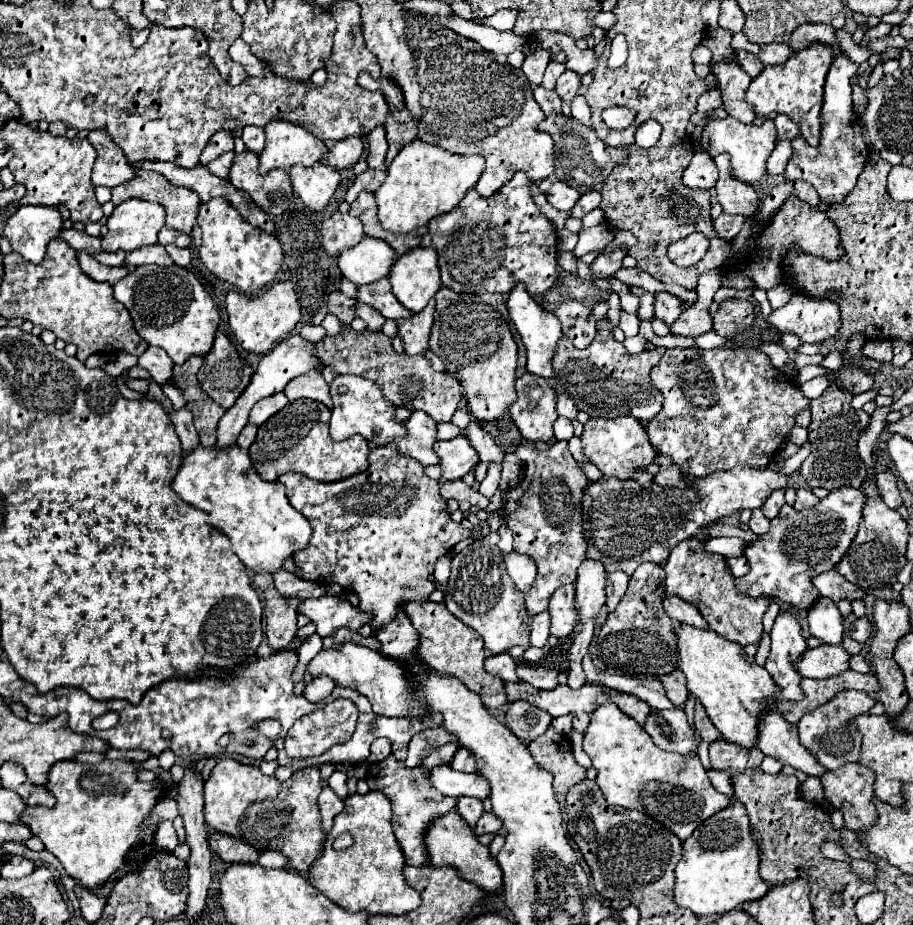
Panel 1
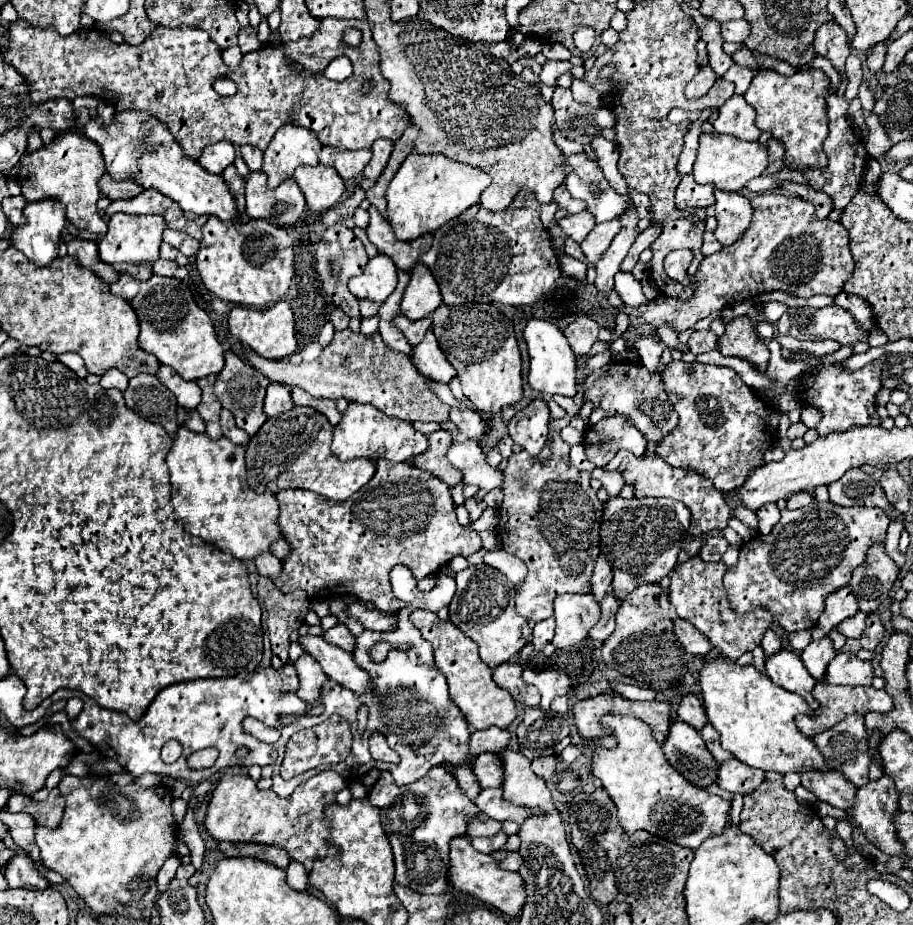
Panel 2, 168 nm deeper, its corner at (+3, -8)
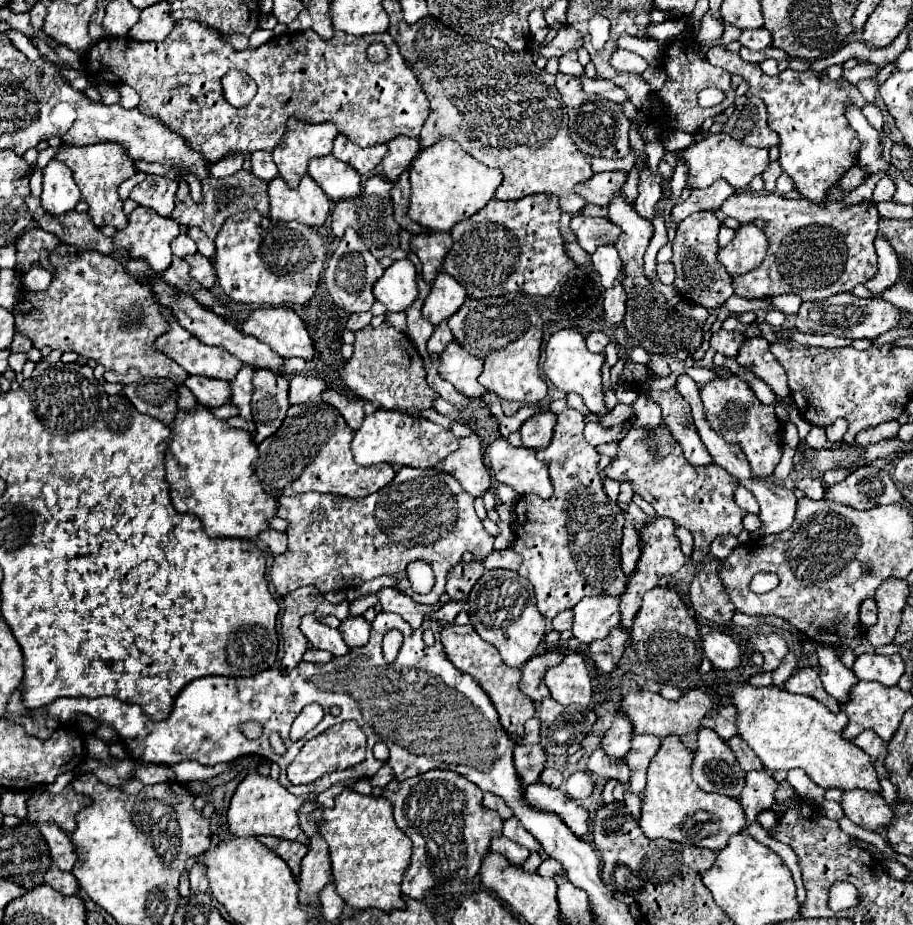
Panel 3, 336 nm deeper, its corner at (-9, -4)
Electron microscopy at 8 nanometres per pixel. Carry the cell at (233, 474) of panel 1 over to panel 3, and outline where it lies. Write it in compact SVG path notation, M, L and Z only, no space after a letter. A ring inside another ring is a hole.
M202 404L192 410L178 410L174 424L170 426L172 438L166 450L166 480L170 484L172 504L182 514L194 514L200 518L202 528L212 538L242 538L254 540L260 532L270 528L270 520L278 514L278 500L268 496L254 476L254 464L258 460L258 448L250 432L232 428L224 420L218 420Z

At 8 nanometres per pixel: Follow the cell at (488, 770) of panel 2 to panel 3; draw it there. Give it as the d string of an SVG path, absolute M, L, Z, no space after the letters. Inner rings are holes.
M516 746L514 748L514 768L522 784L534 784L544 768L546 754L540 746Z

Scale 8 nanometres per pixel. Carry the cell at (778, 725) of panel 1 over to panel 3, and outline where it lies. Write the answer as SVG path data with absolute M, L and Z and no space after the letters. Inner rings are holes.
M860 788L842 790L840 806L854 824L870 832L880 832L880 826L886 826L892 816L880 792L870 792Z

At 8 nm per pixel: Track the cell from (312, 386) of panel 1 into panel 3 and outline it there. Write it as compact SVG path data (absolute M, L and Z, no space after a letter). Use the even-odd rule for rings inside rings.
M326 390L322 394L322 402L332 404L344 416L344 420L348 422L348 426L352 430L356 430L362 424L362 420L364 420L362 400L356 400L354 396L346 396L346 394L340 394L336 390Z

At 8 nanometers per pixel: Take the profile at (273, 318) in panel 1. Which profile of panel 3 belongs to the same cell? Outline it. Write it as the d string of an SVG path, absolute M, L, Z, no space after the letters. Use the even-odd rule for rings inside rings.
M258 308L242 324L244 334L266 342L278 356L312 360L314 348L302 318L292 308Z

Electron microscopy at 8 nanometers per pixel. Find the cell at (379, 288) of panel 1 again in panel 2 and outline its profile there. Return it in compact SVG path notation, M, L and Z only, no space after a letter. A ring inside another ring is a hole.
M396 316L394 318L394 324L402 330L402 334L406 336L406 340L410 342L410 346L418 346L422 342L422 338L426 336L428 328L432 326L432 320L430 318L424 318L424 320L410 322L406 316Z

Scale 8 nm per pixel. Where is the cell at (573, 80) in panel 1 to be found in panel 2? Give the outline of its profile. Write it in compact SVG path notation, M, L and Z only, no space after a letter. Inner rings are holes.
M556 88L552 96L552 106L554 106L556 128L568 140L574 140L586 146L592 142L594 136L600 136L600 126L594 126L596 124L594 118L582 116L582 106L574 102L570 90Z

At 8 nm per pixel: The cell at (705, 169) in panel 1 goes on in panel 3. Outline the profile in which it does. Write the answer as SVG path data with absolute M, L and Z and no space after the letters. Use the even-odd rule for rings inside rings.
M722 178L714 180L714 184L710 184L708 188L694 188L682 204L672 208L670 222L678 226L688 214L698 212L698 210L716 212L722 206L722 202L726 202L734 192L736 190L730 184L726 184L726 180L722 180Z

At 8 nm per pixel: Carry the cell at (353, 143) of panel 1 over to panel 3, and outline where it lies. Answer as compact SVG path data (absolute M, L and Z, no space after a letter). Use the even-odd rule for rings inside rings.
M338 134L334 140L334 150L332 154L350 164L358 174L370 174L384 158L384 154L388 152L386 144L378 144L378 146L368 146L368 148L360 148L356 144L352 144L350 140L346 140L346 136Z

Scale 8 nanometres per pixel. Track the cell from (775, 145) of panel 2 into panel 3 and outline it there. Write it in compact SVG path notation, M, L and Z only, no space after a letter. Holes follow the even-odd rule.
M772 162L772 164L764 170L762 180L764 180L764 188L766 188L768 192L774 192L774 190L776 190L776 178L778 178L780 174L782 174L782 168L780 168L778 162Z

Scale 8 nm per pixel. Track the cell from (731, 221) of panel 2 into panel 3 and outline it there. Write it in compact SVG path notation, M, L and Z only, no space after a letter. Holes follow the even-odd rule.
M754 222L740 224L736 228L734 240L718 250L718 262L722 262L730 276L748 272L750 268L756 268L764 258L766 244L768 240L760 226Z

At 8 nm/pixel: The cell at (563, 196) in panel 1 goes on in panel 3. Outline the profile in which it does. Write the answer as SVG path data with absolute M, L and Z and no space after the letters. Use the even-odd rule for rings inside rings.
M602 172L574 186L574 192L588 204L606 206L614 192L620 192L626 182L626 172Z

